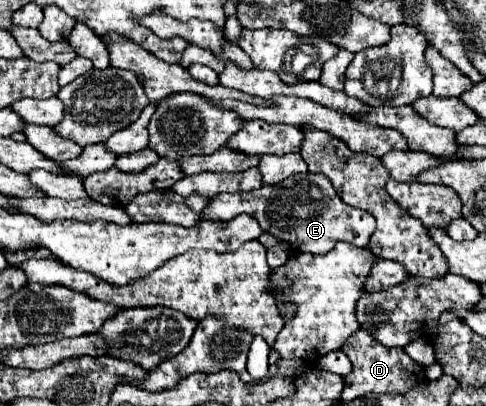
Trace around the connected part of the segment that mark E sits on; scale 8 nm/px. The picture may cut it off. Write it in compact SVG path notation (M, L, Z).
M312 172L294 174L286 178L282 186L264 186L246 194L218 194L218 198L212 198L204 210L206 220L232 220L240 214L256 218L264 232L270 232L272 236L288 242L296 252L308 254L326 254L340 240L354 246L368 246L368 240L376 228L372 214L346 206L338 198L330 180Z

